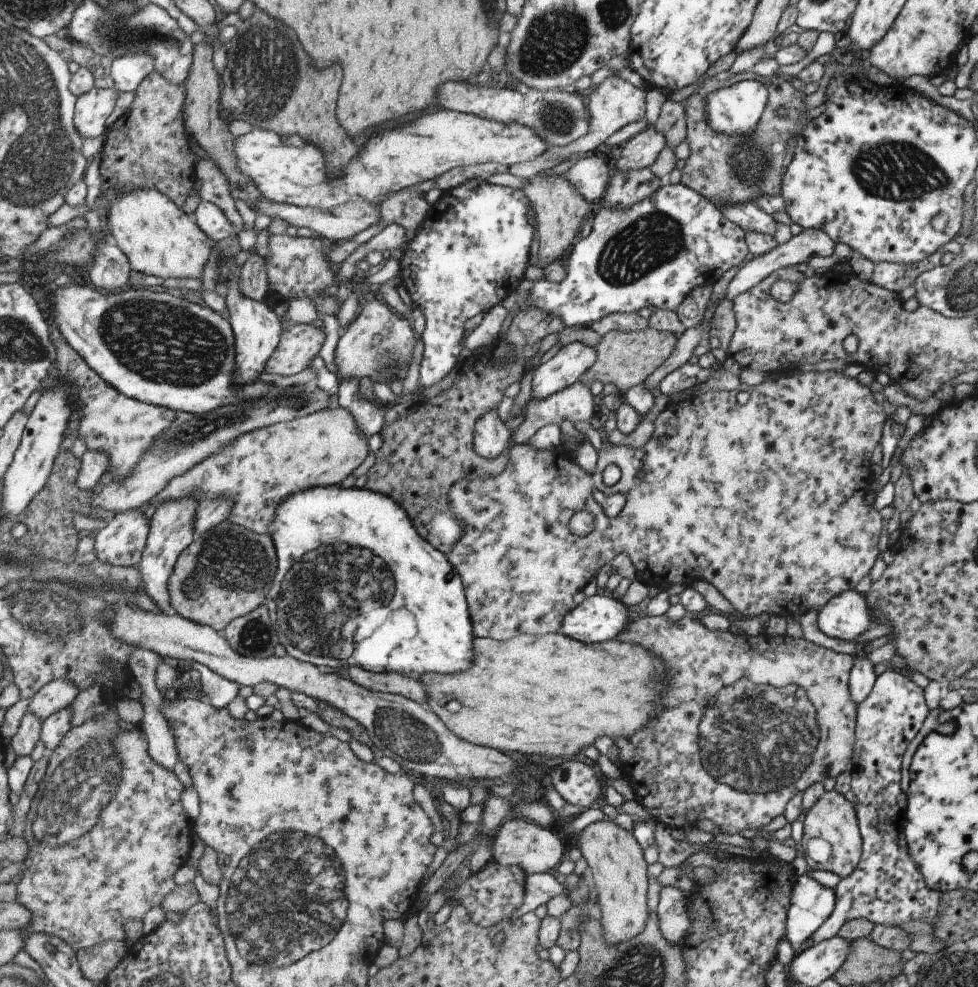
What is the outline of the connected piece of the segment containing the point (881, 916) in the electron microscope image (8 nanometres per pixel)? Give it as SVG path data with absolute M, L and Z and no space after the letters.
M889 668L879 674L867 698L857 704L855 746L851 756L851 790L857 796L855 814L863 838L863 852L853 870L833 890L835 906L831 916L811 934L807 946L821 944L835 938L847 920L867 918L881 926L903 926L909 922L933 922L941 892L929 890L915 862L909 858L907 842L903 836L907 794L899 790L901 756L913 736L919 732L925 716L929 714L923 688L917 688L907 676Z

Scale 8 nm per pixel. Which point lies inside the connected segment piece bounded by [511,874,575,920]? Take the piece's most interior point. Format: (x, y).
(542, 887)

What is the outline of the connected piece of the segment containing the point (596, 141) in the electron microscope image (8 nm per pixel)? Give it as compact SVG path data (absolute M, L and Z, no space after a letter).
M607 76L603 82L599 82L589 96L585 98L585 106L589 110L589 132L583 138L577 138L575 142L569 142L565 146L549 146L547 154L541 154L545 160L555 160L555 158L581 158L581 154L595 150L599 144L603 144L613 132L617 132L621 126L631 124L635 120L645 118L645 92L631 86L629 82L621 80L619 76Z

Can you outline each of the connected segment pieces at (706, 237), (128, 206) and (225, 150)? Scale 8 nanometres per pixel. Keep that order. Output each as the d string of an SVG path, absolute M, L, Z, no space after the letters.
M679 182L661 186L647 198L623 210L597 208L591 232L569 250L567 258L567 276L557 284L545 280L535 282L527 304L539 306L547 314L561 318L565 328L589 328L609 314L635 314L639 308L675 312L693 288L715 284L731 266L741 264L745 258L749 260L751 252L745 244L745 232L737 224L729 222L711 200Z
M141 188L125 194L113 202L109 216L109 232L113 240L127 254L133 272L143 272L159 278L203 278L209 258L213 254L213 242L209 234L197 224L195 216L189 216L173 198L161 190Z
M201 42L201 44L195 46L195 64L193 64L191 76L185 84L189 88L187 90L187 104L185 104L187 128L191 130L197 144L207 152L207 156L211 160L215 160L221 166L221 170L227 174L227 178L231 180L231 186L233 186L233 196L239 198L239 200L245 200L249 204L249 208L255 210L255 204L265 194L257 186L257 182L241 170L241 162L239 162L239 156L237 156L237 138L229 130L229 124L237 122L237 120L227 120L225 118L223 80L217 74L215 64L213 64L213 44L211 42Z

